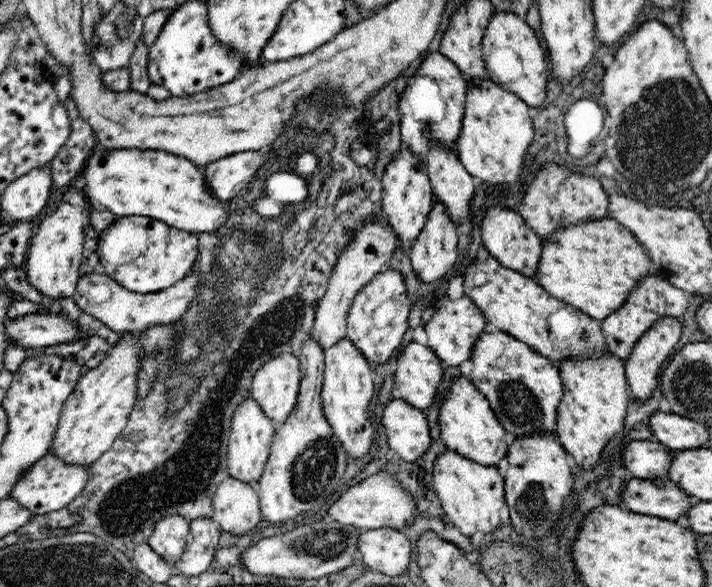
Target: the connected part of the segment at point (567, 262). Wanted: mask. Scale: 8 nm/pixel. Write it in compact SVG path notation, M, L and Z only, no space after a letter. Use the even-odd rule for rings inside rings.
M610 218L584 221L556 231L543 240L536 281L554 298L575 306L596 321L604 321L618 312L639 282L652 275L653 262L648 251L624 225Z

